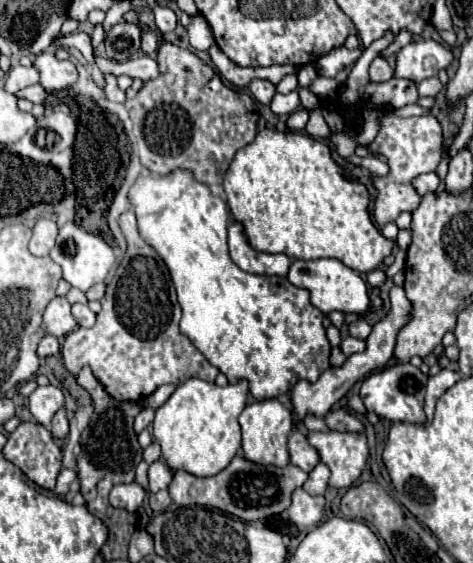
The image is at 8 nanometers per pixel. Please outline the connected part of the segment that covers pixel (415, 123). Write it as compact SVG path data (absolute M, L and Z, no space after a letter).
M390 111L384 113L382 129L376 135L374 143L370 145L370 149L376 149L388 157L388 167L390 167L390 173L376 181L378 197L374 203L374 219L378 225L394 221L402 211L412 211L420 203L420 197L410 187L410 179L420 173L434 171L438 167L440 145L442 145L442 127L438 119L434 117L400 119L400 117L392 117Z

